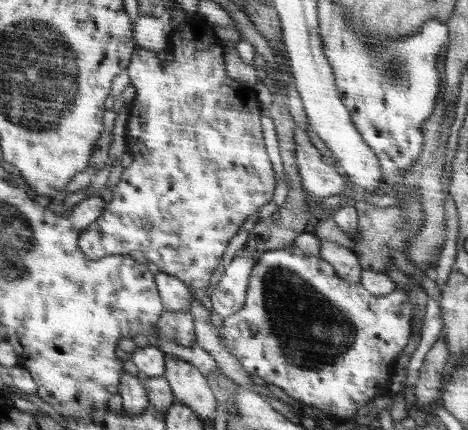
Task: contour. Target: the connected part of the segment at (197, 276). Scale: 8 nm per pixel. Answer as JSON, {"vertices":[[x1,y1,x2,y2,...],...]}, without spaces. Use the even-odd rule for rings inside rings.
{"vertices":[[190,19,183,27,181,46,175,48,175,60,171,63,162,63,157,58,157,52,152,52,140,48,135,51,133,62,127,67,125,72,130,78,130,84,137,90,135,98,126,110,129,115,126,134,128,152,133,155,133,162,125,168,120,177,121,181,112,191,113,199,105,207,104,213,97,218,90,226,87,226,79,237,79,248,83,255,89,259,96,260,105,256,115,256,118,254,129,254,131,251,142,251,148,261,158,266,161,272,177,277,184,281,192,290,204,289,209,285,211,273,215,267,221,263,221,255,225,253,225,247,229,245,229,239,237,235,241,225,249,215,253,215,259,207,269,204,273,197,273,189,277,187,275,181,275,171,269,161,269,155,265,153,265,143,261,137,261,123,259,123,259,101,255,99,255,93,249,89,243,89,241,82,234,81,225,73,226,65,223,65,223,49,221,42,215,33,210,38,204,34,195,21]]}

